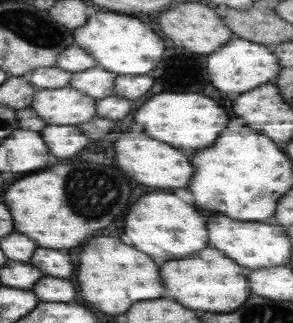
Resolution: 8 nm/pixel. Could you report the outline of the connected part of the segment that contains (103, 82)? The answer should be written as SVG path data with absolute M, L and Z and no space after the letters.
M96 66L73 73L69 86L98 100L114 96L116 76L117 73Z

